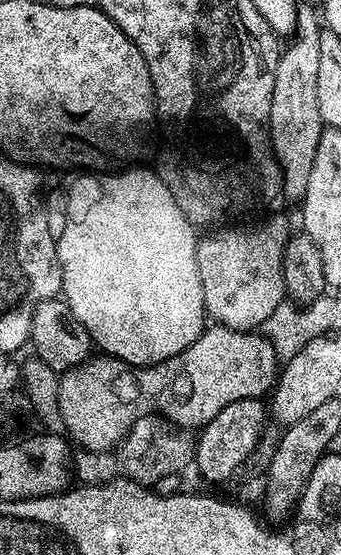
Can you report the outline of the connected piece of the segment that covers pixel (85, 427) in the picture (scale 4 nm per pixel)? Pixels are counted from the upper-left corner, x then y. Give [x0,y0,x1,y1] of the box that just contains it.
[58,325,279,450]

